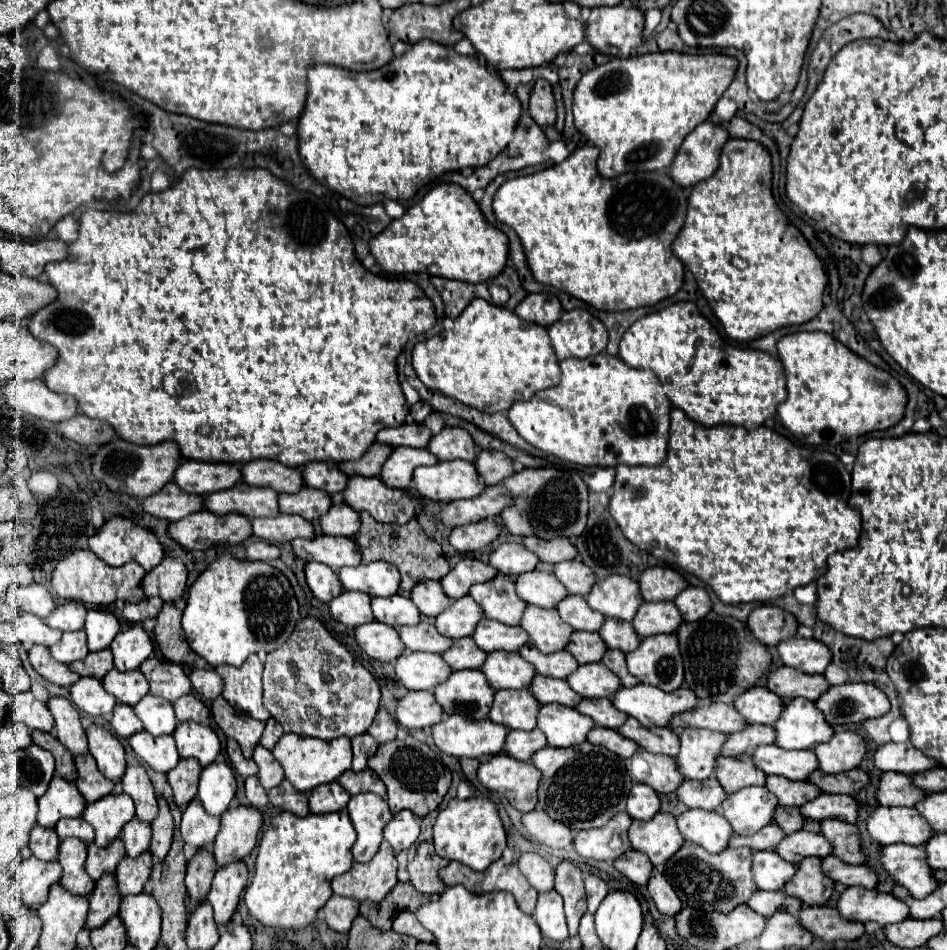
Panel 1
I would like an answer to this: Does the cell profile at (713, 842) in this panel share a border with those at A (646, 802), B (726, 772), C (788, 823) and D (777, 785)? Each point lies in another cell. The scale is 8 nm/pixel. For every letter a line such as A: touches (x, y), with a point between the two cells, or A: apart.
A: apart
B: apart
C: apart
D: apart

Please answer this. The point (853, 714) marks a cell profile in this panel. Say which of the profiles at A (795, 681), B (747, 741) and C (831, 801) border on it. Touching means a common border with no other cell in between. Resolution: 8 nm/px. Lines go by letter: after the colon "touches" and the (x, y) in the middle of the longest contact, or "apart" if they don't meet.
A: touches (823, 692)
B: apart
C: apart

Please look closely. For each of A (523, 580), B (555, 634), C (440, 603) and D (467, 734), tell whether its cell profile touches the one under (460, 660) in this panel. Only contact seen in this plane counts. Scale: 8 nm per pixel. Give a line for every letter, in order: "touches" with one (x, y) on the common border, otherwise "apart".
A: apart
B: apart
C: apart
D: apart

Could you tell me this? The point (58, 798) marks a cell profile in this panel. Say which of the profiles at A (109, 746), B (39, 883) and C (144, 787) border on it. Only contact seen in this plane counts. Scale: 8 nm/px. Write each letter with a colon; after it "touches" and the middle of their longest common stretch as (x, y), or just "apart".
A: apart
B: apart
C: apart

